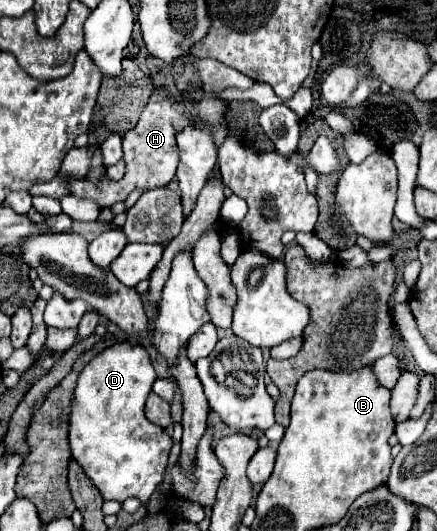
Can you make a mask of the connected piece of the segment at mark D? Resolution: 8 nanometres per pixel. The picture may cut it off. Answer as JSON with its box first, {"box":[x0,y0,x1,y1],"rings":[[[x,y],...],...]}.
{"box":[70,342,172,506],"rings":[[[118,342],[96,354],[80,372],[70,408],[70,450],[104,500],[138,498],[148,506],[164,478],[172,438],[144,416],[144,402],[156,380],[154,366],[142,346]]]}

